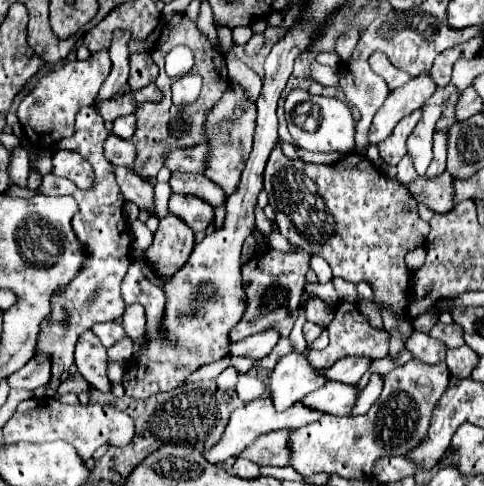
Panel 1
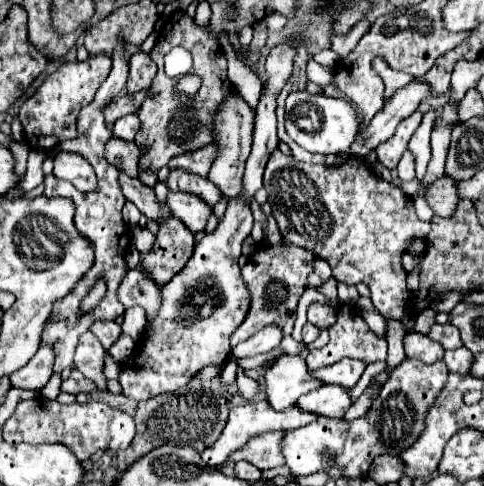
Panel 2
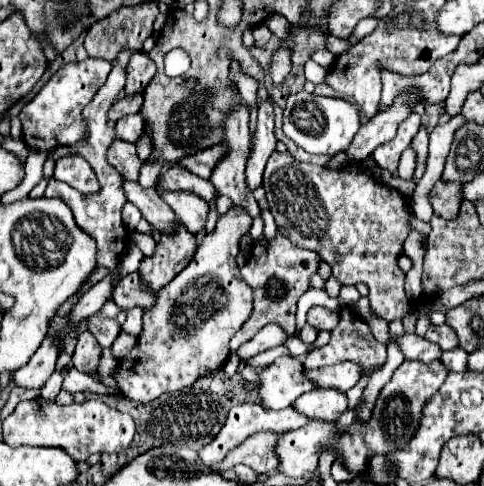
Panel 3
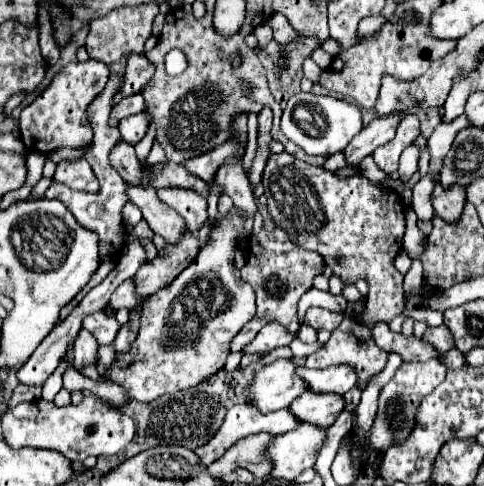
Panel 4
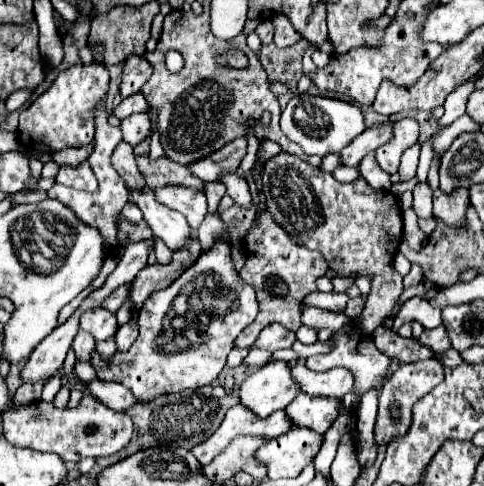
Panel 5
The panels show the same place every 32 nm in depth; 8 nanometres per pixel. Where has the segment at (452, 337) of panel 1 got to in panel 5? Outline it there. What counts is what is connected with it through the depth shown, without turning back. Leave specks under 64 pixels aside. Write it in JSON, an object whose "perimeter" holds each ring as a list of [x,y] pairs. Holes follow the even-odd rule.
{"perimeter":[[[442,326],[432,328],[432,330],[424,330],[424,332],[420,334],[418,340],[420,340],[420,344],[428,346],[428,348],[434,350],[436,354],[442,354],[442,352],[446,352],[446,350],[450,348],[450,344],[448,344],[448,336],[446,336],[446,332],[444,332]]]}

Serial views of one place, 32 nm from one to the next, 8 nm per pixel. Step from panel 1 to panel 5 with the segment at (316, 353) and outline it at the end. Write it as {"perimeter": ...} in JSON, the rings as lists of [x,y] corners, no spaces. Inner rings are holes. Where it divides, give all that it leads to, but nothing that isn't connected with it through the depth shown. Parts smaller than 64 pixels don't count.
{"perimeter":[[[346,324],[338,334],[332,336],[332,344],[334,344],[334,350],[326,356],[312,356],[306,360],[306,366],[310,370],[316,370],[316,372],[326,372],[326,370],[332,370],[332,368],[346,368],[352,372],[354,376],[354,388],[352,392],[362,396],[366,394],[368,390],[372,388],[380,388],[382,382],[384,382],[384,376],[388,372],[388,366],[390,366],[390,360],[376,352],[376,346],[372,342],[372,338],[366,334],[366,332],[360,332],[354,324]]]}

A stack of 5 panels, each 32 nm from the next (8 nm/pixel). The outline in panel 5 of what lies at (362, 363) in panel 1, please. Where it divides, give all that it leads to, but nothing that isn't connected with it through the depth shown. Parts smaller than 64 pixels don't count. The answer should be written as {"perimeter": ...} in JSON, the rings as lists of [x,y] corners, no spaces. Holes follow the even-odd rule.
{"perimeter":[[[296,362],[290,372],[300,392],[308,396],[340,400],[352,388],[352,374],[344,372],[344,368],[338,368],[332,372],[314,372],[314,370],[308,370],[304,362]]]}

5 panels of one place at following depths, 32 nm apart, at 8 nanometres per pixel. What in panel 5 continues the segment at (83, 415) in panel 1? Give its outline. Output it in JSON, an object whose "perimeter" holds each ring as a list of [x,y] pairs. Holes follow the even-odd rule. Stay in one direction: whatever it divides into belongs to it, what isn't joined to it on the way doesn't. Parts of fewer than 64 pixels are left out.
{"perimeter":[[[84,394],[80,404],[72,410],[56,408],[54,404],[34,402],[14,412],[2,414],[4,436],[14,446],[26,446],[38,452],[54,452],[62,460],[80,462],[82,458],[110,456],[122,450],[132,436],[132,420],[126,412],[114,412],[100,404],[94,396]]]}

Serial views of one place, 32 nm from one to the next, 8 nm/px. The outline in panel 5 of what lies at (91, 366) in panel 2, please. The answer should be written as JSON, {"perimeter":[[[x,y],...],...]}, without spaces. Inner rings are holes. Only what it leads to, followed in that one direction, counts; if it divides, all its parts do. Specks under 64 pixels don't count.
{"perimeter":[[[78,332],[72,342],[72,348],[74,348],[78,360],[90,360],[94,346],[96,346],[96,340],[92,340],[92,336],[88,336],[88,332]]]}

